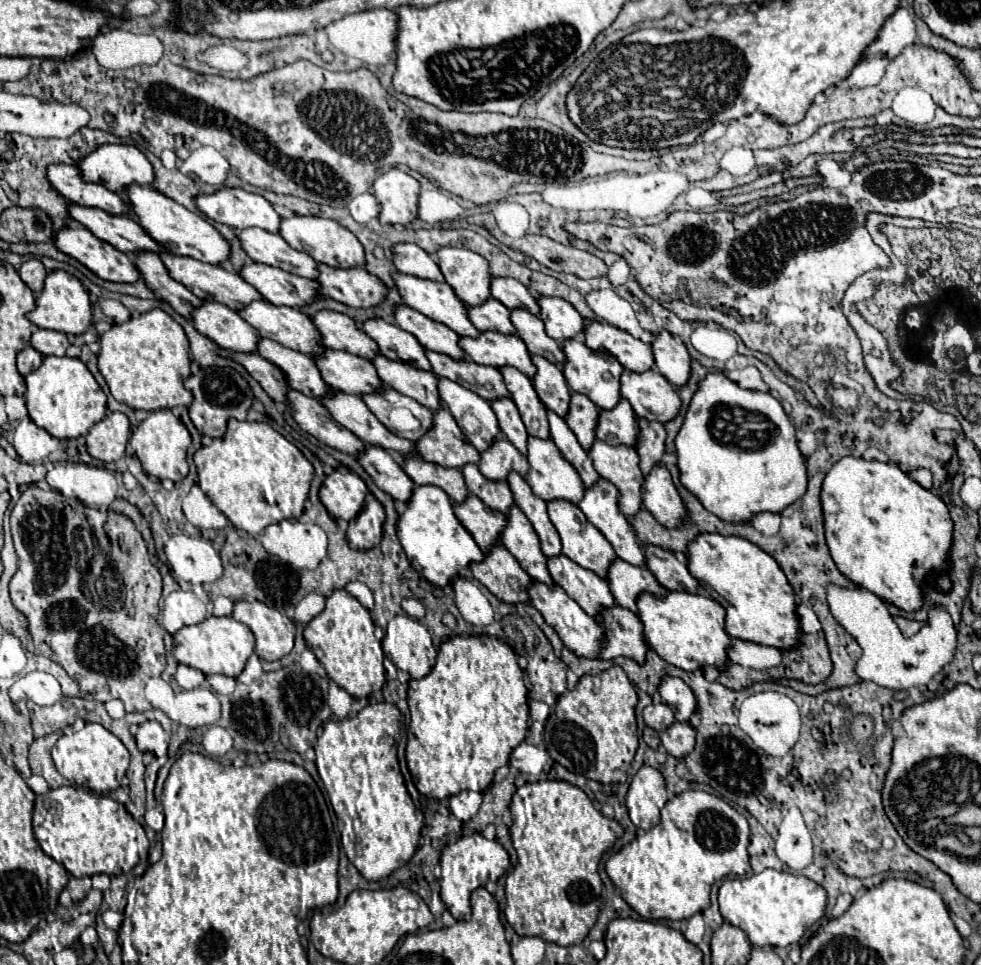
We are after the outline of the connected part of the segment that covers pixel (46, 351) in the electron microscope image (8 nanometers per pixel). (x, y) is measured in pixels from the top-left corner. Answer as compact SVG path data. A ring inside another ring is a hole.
M36 329L32 333L32 339L30 339L30 345L44 357L48 355L66 355L66 349L68 349L68 339L64 333L58 333L58 331L50 331L50 329Z

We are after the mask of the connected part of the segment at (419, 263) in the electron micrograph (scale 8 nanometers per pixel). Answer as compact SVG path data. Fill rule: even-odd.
M414 243L394 245L392 247L392 263L400 273L420 277L420 279L430 279L430 281L444 281L436 261Z

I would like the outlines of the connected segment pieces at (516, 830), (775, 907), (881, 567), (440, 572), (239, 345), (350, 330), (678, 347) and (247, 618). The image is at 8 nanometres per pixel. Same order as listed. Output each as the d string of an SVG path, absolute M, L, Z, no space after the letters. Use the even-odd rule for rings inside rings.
M536 781L522 785L510 803L512 811L512 843L518 853L518 863L506 879L506 919L518 935L536 935L544 941L568 947L584 941L594 927L600 903L602 903L602 879L598 875L598 863L602 855L624 835L622 825L616 819L604 817L588 795L568 781Z
M764 869L748 879L728 879L722 883L720 893L722 917L748 933L754 947L788 947L798 943L810 925L814 925L826 909L826 891L802 875L786 871Z
M842 457L826 473L820 493L826 545L836 567L856 585L890 601L898 609L916 611L922 607L922 579L930 569L944 567L944 553L952 543L952 519L948 507L932 491L920 487L898 465Z
M414 485L410 499L406 501L406 509L396 519L396 535L408 555L410 565L438 587L450 583L458 571L470 567L472 561L484 559L482 549L456 519L452 501L436 485Z
M204 301L190 311L192 325L198 333L212 339L222 349L240 349L240 353L256 351L256 329L248 325L236 311L218 301Z
M322 309L312 315L312 323L320 333L320 341L324 347L342 349L346 353L366 359L372 359L372 353L378 353L376 343L368 335L364 335L356 321L348 315Z
M660 331L654 335L652 341L652 355L654 355L654 367L676 387L684 385L688 381L690 373L690 355L686 351L686 345L668 331Z
M236 601L232 617L250 627L256 637L256 655L278 661L294 647L294 623L260 601Z

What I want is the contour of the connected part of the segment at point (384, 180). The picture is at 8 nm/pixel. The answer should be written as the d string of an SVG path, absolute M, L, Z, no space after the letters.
M390 169L374 181L374 197L380 201L382 225L410 225L418 215L420 183L400 169Z

